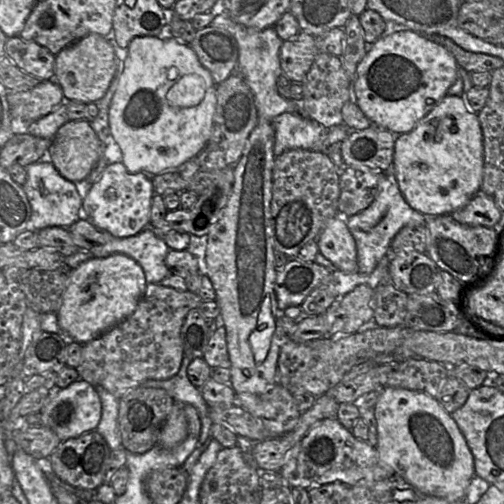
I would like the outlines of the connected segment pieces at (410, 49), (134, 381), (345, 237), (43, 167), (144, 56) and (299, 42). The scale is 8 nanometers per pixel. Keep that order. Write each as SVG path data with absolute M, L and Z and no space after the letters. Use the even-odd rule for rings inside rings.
M411 30L396 31L371 44L358 64L354 82L356 104L372 125L398 134L407 133L447 95L457 78L458 63L444 47L426 39L421 33Z
M148 283L134 313L98 338L83 345L81 362L75 369L79 379L102 386L117 399L147 380L167 380L175 376L184 357L181 329L189 311L203 300L189 290L177 291Z
M337 215L327 224L317 240L319 252L344 273L357 273L357 249L344 217Z
M46 158L27 165L27 179L22 188L31 207L30 227L35 231L46 227L69 228L81 218L83 199L72 181L65 179Z
M138 36L131 40L127 50L127 57L123 61L123 72L109 108L110 133L120 147L122 163L129 172L148 171L156 175L195 158L204 149L213 129L217 84L210 71L200 63L192 47L186 42L179 42L172 36ZM188 74L197 74L204 80L205 95L196 106L173 107L167 101L167 93L183 76Z
M300 31L294 38L282 42L280 65L283 74L291 81L302 83L319 50L315 36Z

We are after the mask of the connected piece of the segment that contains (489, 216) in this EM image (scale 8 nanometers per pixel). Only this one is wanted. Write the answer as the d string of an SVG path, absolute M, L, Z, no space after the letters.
M479 190L467 205L449 215L461 224L493 228L500 221L502 214L493 196Z

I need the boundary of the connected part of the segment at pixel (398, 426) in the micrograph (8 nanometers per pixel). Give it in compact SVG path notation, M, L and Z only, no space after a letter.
M385 387L379 389L379 397L373 409L377 428L376 450L384 465L422 494L448 501L465 499L466 490L475 476L474 458L451 414L444 410L436 398L423 392Z

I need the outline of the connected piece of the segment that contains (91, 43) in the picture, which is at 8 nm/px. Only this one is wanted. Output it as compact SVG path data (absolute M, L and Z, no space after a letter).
M89 34L56 54L54 80L61 87L65 100L89 104L101 99L116 71L115 55L110 41L99 34Z

